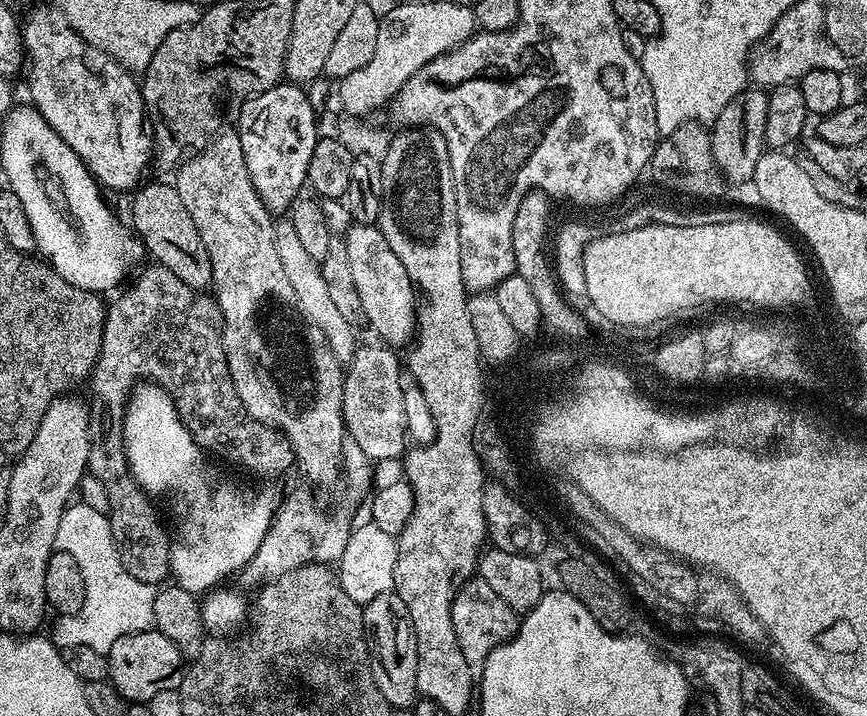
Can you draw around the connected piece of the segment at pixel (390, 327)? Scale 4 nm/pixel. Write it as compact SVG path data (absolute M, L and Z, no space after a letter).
M353 223L344 234L347 258L361 299L365 323L394 348L405 347L415 335L416 295L406 268L391 250L389 242L377 225Z

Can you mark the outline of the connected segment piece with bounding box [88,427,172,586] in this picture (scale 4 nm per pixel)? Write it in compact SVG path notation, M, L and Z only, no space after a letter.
M119 427L93 439L88 455L88 472L102 484L102 489L106 490L109 498L107 517L122 566L139 582L153 586L163 585L169 579L172 566L170 532L169 529L164 529L159 514L152 506L153 501L138 486L128 470L128 459L124 457L123 433Z

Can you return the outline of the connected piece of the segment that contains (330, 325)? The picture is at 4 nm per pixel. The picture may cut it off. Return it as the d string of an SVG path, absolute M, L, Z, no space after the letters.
M280 218L275 221L274 246L278 249L282 270L286 270L286 279L289 280L290 287L294 290L294 298L298 298L298 310L302 310L305 318L314 322L318 330L322 330L336 360L341 362L351 360L358 347L357 329L350 322L346 322L344 315L336 309L327 290L326 281L322 278L320 261L310 258L309 252L303 248L302 241L298 239L298 230L294 230L291 219Z

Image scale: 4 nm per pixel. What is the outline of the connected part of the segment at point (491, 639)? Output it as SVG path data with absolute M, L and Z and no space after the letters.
M473 578L460 587L454 598L452 621L462 658L466 658L466 666L470 666L474 674L479 674L489 654L516 635L518 613L493 591L489 583L481 578Z

